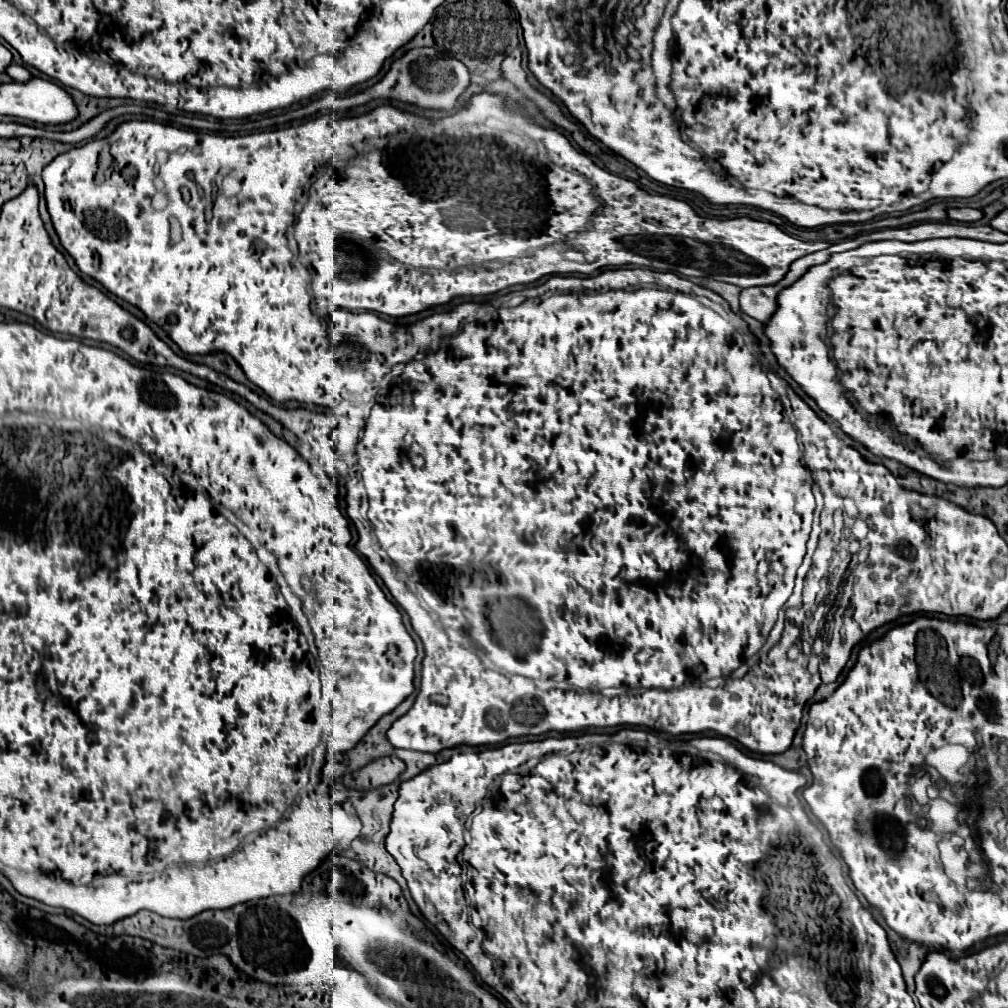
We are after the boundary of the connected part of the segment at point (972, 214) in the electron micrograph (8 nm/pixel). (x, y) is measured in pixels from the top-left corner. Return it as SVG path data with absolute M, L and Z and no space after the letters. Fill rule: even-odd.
M948 208L948 218L958 222L976 222L982 218L982 212L976 208Z

